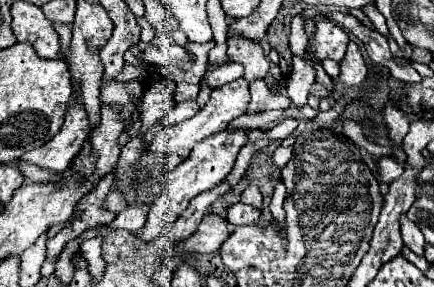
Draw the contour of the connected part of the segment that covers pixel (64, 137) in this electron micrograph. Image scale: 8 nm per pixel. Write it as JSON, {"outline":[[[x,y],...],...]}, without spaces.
{"outline":[[[71,101],[61,131],[41,149],[29,151],[29,155],[23,155],[21,161],[37,165],[45,171],[63,173],[71,163],[71,159],[79,153],[87,137],[87,131],[89,131],[89,121],[85,117],[85,109],[75,101]]]}

